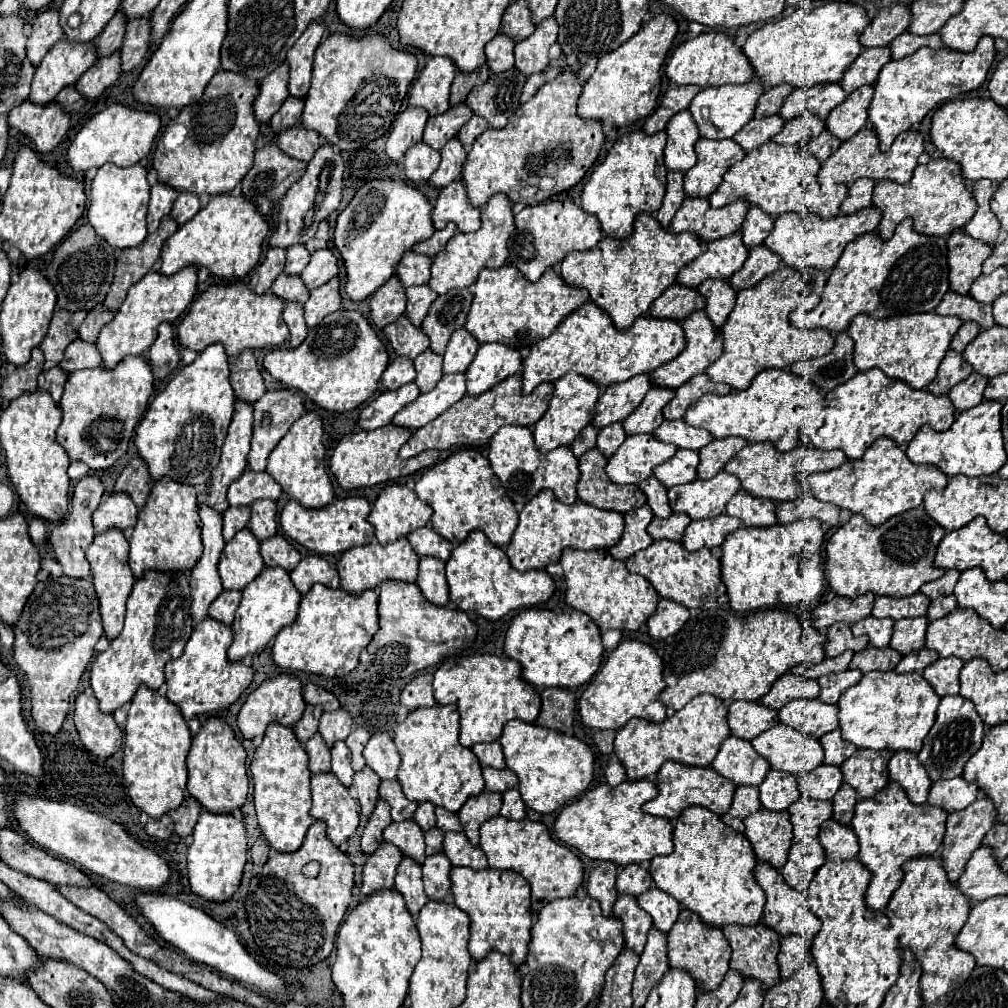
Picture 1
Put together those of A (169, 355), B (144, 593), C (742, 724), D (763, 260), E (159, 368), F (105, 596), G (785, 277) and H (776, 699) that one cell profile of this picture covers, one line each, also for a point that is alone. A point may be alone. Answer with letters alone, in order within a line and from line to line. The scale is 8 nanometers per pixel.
A E
B
C
D
F
G
H

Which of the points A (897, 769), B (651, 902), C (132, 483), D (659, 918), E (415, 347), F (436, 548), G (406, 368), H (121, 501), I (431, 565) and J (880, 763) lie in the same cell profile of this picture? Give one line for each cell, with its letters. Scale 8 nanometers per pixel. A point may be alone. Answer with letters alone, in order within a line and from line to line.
A
B D
C
E
F
G
H
I
J

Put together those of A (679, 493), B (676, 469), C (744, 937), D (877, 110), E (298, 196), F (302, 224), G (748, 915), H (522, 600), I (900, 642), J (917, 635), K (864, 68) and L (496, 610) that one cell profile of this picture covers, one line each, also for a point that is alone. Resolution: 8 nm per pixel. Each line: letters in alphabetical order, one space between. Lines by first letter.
A
B
C
D
E F
G
H L
I J
K

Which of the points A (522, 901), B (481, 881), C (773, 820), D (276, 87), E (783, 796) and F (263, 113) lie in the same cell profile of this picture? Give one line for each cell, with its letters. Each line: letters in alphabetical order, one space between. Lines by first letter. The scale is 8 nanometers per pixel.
A B
C
D F
E

